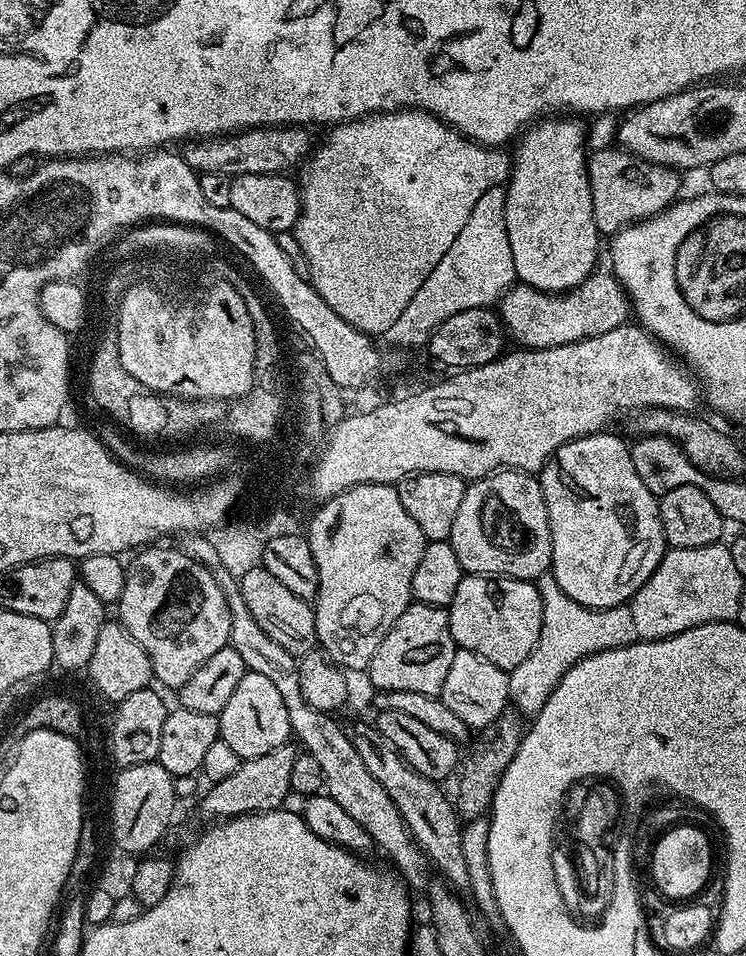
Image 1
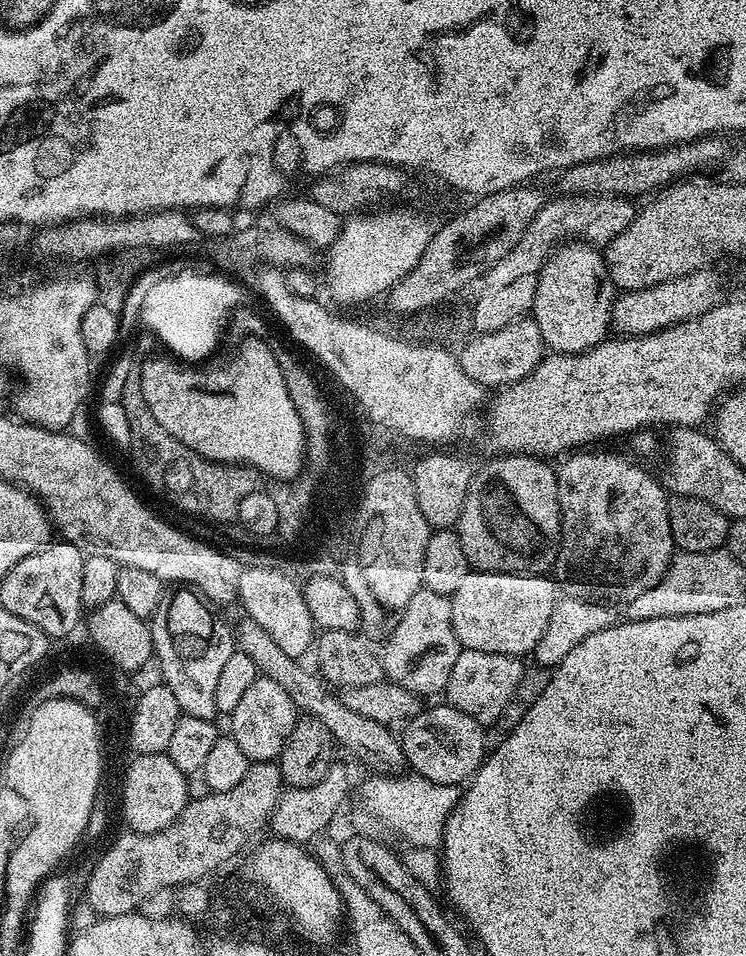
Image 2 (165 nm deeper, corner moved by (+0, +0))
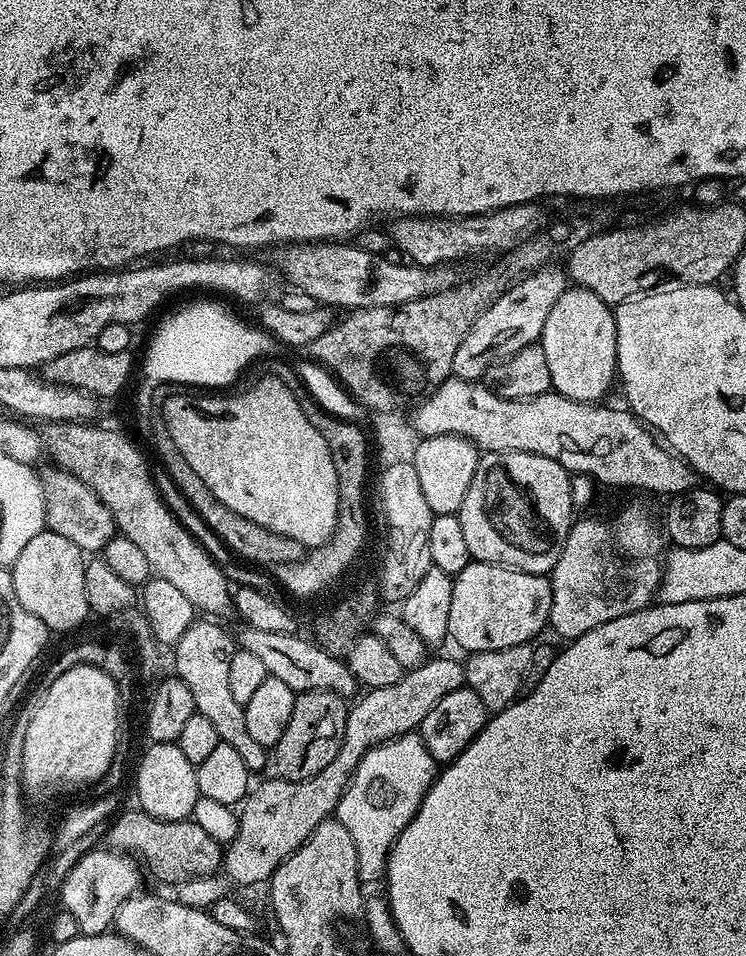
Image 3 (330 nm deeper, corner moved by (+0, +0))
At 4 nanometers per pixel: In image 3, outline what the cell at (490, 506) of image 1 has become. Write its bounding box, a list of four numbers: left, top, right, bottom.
[458,452,574,573]

